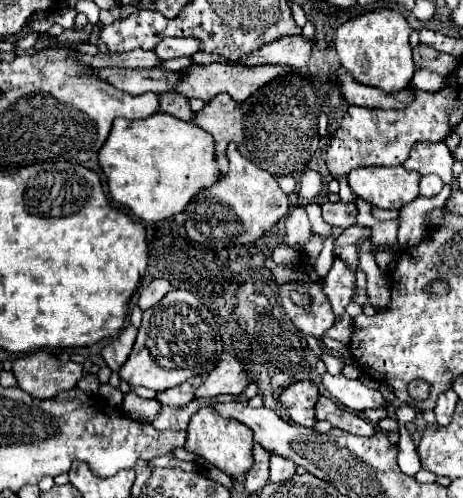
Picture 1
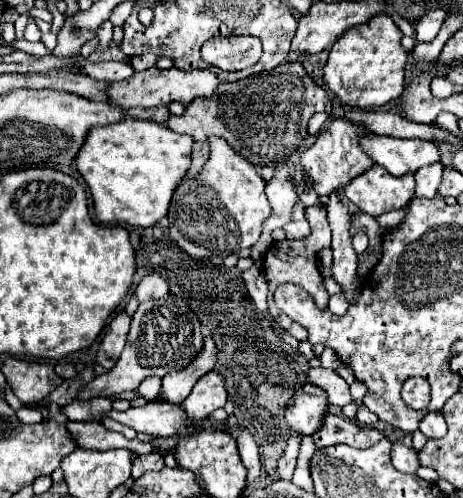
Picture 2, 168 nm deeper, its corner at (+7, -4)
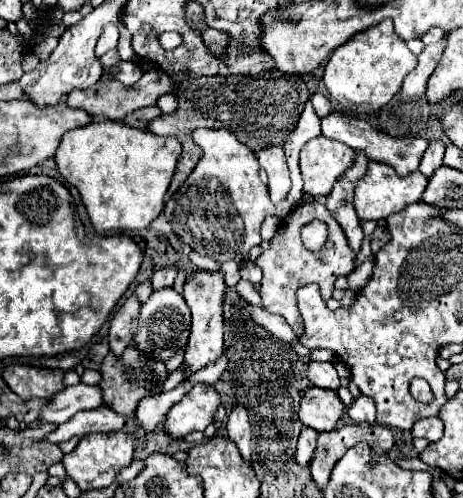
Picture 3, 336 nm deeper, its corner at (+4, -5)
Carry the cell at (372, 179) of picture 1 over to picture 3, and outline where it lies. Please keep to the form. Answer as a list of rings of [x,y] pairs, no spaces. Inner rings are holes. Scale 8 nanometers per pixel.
[[[368,161],[368,169],[354,191],[354,209],[360,219],[374,219],[374,221],[386,219],[388,215],[402,211],[406,205],[416,203],[422,197],[426,183],[428,179],[420,171],[414,171],[406,177],[398,177],[392,167],[378,161]]]

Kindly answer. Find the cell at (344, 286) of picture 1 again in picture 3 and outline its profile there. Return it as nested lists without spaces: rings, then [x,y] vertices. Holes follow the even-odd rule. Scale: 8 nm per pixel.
[[[358,153],[356,155],[356,163],[352,169],[348,169],[334,185],[334,189],[330,191],[328,195],[328,211],[330,215],[340,223],[342,231],[346,233],[346,239],[348,239],[348,245],[352,247],[354,253],[360,253],[360,245],[362,245],[362,227],[360,227],[360,219],[354,211],[354,205],[352,205],[352,195],[354,195],[354,187],[356,187],[356,181],[364,175],[366,171],[366,155]]]

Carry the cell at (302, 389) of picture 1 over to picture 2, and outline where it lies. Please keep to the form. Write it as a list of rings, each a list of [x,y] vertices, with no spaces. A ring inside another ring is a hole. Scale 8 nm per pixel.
[[[305,384],[301,390],[295,392],[291,404],[285,410],[285,418],[295,432],[311,436],[323,424],[327,406],[329,400],[325,396],[325,390],[313,384]]]

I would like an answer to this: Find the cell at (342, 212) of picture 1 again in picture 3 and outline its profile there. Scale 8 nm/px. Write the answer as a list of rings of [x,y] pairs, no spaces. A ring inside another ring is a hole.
[[[312,201],[312,203],[302,203],[300,207],[296,207],[286,217],[286,221],[282,223],[282,227],[276,231],[276,235],[272,239],[272,247],[266,249],[258,257],[256,263],[260,265],[260,269],[264,273],[262,287],[260,287],[264,309],[270,311],[270,313],[282,315],[286,319],[286,323],[292,327],[292,331],[300,337],[304,333],[304,327],[302,327],[302,317],[300,317],[298,307],[296,307],[296,289],[302,287],[302,285],[308,285],[308,283],[318,283],[324,301],[328,301],[332,297],[336,277],[338,275],[348,275],[354,269],[356,255],[348,247],[348,241],[346,241],[346,235],[344,235],[342,227],[328,213],[326,205],[320,205],[320,203]],[[314,219],[320,219],[328,227],[328,239],[326,239],[326,243],[320,251],[306,249],[302,239],[300,239],[300,227],[314,221]]]

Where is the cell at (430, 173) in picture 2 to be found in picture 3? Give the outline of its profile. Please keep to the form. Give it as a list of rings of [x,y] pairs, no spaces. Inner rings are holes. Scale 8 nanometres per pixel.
[[[432,141],[430,147],[426,149],[424,159],[422,159],[422,163],[420,163],[420,173],[422,173],[426,179],[430,179],[430,177],[434,175],[434,171],[436,171],[438,167],[442,167],[444,149],[446,149],[446,145],[444,145],[442,141]]]

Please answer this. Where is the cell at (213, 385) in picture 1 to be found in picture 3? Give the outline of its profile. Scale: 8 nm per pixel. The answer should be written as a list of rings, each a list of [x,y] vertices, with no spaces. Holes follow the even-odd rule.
[[[198,383],[182,397],[182,401],[170,407],[166,431],[172,437],[184,437],[190,431],[204,431],[212,423],[220,405],[222,397],[216,387]]]

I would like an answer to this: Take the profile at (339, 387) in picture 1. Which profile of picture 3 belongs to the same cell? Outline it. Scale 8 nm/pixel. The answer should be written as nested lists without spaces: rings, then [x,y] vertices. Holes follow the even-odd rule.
[[[310,361],[310,365],[308,365],[308,379],[312,381],[312,385],[322,387],[322,389],[338,391],[338,387],[340,387],[340,377],[338,377],[338,373],[336,373],[332,363]]]

